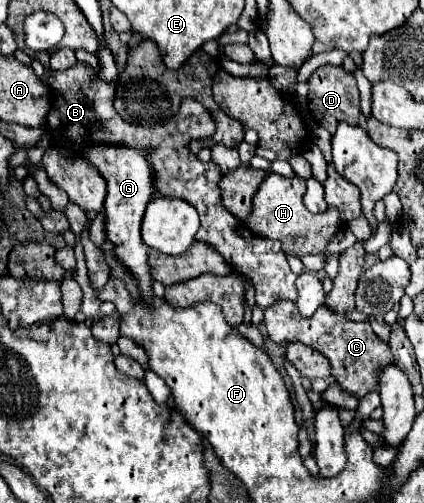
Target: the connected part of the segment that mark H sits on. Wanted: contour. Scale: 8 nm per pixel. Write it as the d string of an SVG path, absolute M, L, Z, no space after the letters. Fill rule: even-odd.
M269 173L265 177L265 181L259 185L259 191L255 193L251 215L245 221L247 227L251 231L259 233L261 237L279 239L283 243L285 255L303 257L309 253L323 253L329 243L329 237L341 229L339 213L337 213L337 209L331 207L331 209L327 209L327 213L315 215L305 207L303 195L305 195L305 179L301 179L301 177L287 179L283 175Z

